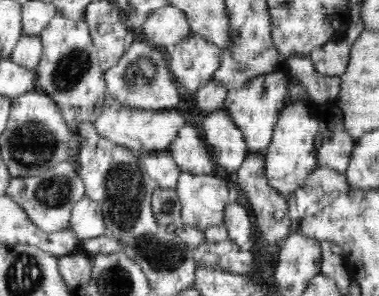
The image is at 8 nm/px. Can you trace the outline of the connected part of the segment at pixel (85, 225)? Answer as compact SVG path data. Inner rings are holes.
M86 194L73 205L70 229L73 230L79 242L105 235L108 227L102 212L100 202L91 200Z

